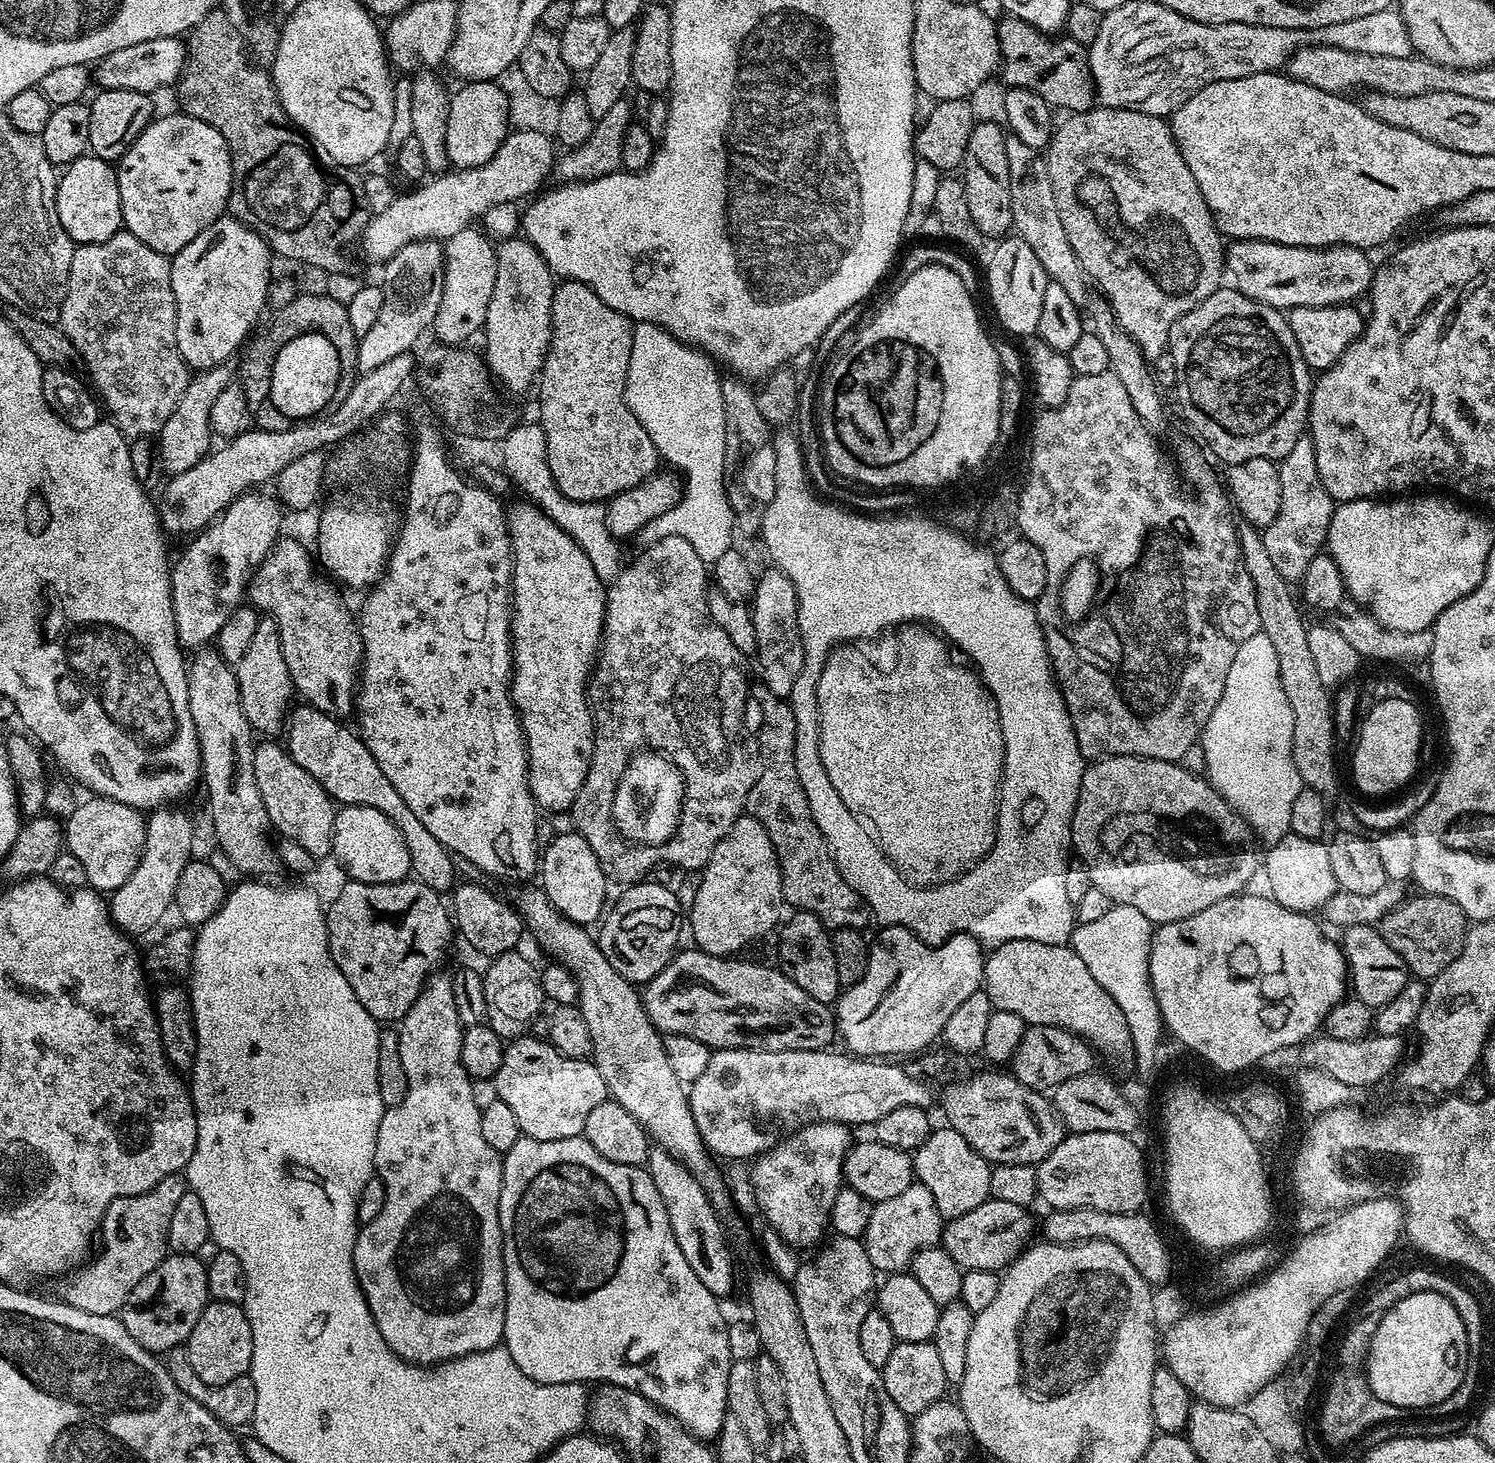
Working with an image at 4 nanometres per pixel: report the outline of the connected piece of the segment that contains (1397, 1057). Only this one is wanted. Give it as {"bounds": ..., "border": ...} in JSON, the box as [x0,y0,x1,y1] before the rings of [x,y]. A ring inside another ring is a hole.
{"bounds":[1299,1034,1404,1090],"border":[[[1323,1034],[1309,1039],[1299,1049],[1300,1064],[1306,1068],[1322,1070],[1322,1074],[1330,1074],[1338,1078],[1338,1082],[1346,1082],[1349,1090],[1356,1088],[1372,1088],[1380,1084],[1388,1075],[1399,1069],[1404,1056],[1404,1036],[1382,1036],[1369,1034],[1354,1042],[1342,1042],[1338,1038],[1330,1038]]]}

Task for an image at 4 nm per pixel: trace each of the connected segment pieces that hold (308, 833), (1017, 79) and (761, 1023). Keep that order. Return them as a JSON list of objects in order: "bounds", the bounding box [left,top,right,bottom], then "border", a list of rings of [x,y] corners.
[{"bounds":[254,743,337,842],"border":[[[260,743],[254,748],[254,778],[262,794],[262,802],[268,811],[271,827],[275,831],[277,828],[281,832],[279,835],[284,838],[301,842],[327,841],[337,814],[328,791],[313,776],[306,774],[306,770],[302,770],[298,762],[294,762],[294,758],[283,743]]]},{"bounds":[996,15,1095,113],"border":[[[1005,15],[1004,21],[996,25],[997,40],[1000,43],[1000,65],[998,76],[1005,80],[1008,88],[1025,88],[1034,90],[1038,98],[1042,98],[1054,110],[1065,108],[1065,113],[1085,112],[1093,107],[1095,89],[1092,83],[1092,71],[1088,61],[1088,48],[1085,45],[1067,38],[1053,38],[1049,33],[1040,32],[1034,26],[1022,22],[1016,16]]]},{"bounds":[642,946,837,1050],"border":[[[689,946],[688,949],[677,951],[672,957],[672,961],[657,974],[653,980],[649,980],[642,988],[642,999],[644,1009],[650,1018],[652,1025],[664,1036],[673,1036],[674,1034],[686,1034],[686,1038],[698,1038],[707,1048],[761,1048],[762,1050],[824,1050],[829,1047],[828,1044],[833,1039],[837,1039],[836,1018],[833,1009],[827,1004],[818,1002],[818,998],[810,998],[802,986],[798,986],[791,978],[779,967],[767,968],[764,964],[755,964],[752,960],[740,960],[744,958],[728,959],[722,956],[712,956],[708,952],[702,952],[695,946]]]}]

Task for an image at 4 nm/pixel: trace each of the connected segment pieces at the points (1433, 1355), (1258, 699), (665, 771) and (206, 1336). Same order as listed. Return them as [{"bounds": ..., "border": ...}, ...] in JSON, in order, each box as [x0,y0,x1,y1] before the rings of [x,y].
[{"bounds":[1366,1292,1470,1410],"border":[[[1437,1292],[1410,1294],[1410,1298],[1402,1298],[1402,1302],[1395,1304],[1389,1312],[1383,1313],[1377,1319],[1366,1361],[1366,1375],[1370,1390],[1378,1398],[1382,1398],[1382,1402],[1390,1402],[1401,1410],[1435,1409],[1436,1405],[1444,1399],[1450,1398],[1463,1380],[1470,1358],[1466,1345],[1467,1326],[1449,1296]]]},{"bounds":[1202,631,1302,846],"border":[[[1259,631],[1254,638],[1246,638],[1246,642],[1238,646],[1238,654],[1234,654],[1234,662],[1230,662],[1230,674],[1226,674],[1226,690],[1222,690],[1222,698],[1218,698],[1218,706],[1214,706],[1214,714],[1210,714],[1206,722],[1202,743],[1208,783],[1268,846],[1289,835],[1290,809],[1294,807],[1294,798],[1298,798],[1302,787],[1292,757],[1293,738],[1294,714],[1290,714],[1290,702],[1286,702],[1286,690],[1278,674],[1278,658],[1270,638]]]},{"bounds":[612,752,684,846],"border":[[[640,752],[632,757],[622,778],[612,808],[615,829],[635,845],[659,846],[675,836],[684,804],[684,780],[666,756]]]},{"bounds":[186,1300,254,1386],"border":[[[212,1300],[202,1310],[198,1322],[194,1322],[194,1330],[190,1330],[186,1341],[190,1366],[194,1366],[194,1374],[202,1378],[210,1386],[222,1386],[239,1376],[249,1375],[254,1358],[254,1334],[250,1334],[250,1322],[246,1318],[240,1304],[231,1304],[221,1300]]]}]

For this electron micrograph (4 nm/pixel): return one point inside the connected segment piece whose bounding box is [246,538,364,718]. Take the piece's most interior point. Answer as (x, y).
(321, 642)

